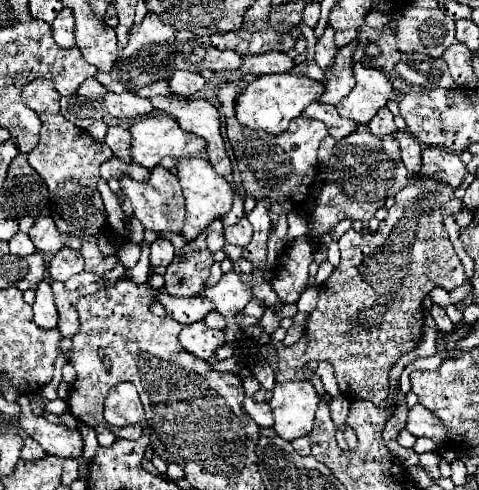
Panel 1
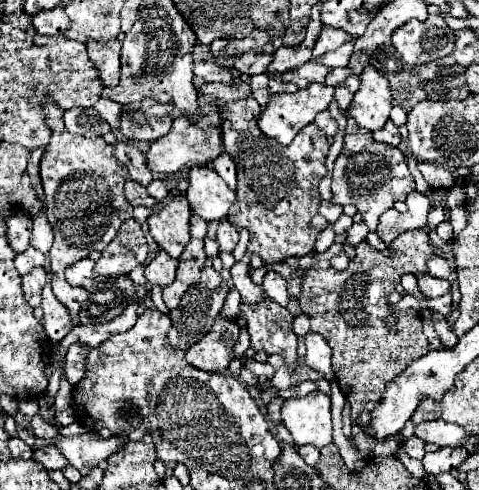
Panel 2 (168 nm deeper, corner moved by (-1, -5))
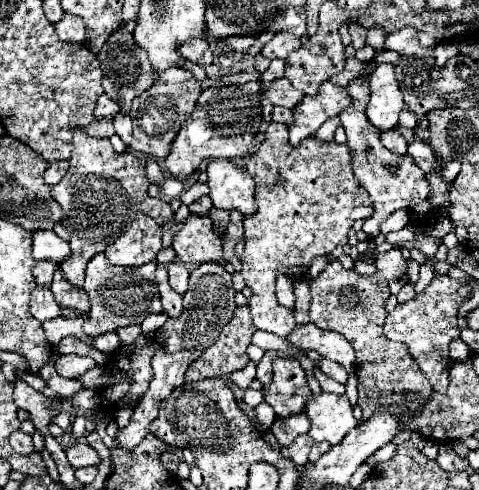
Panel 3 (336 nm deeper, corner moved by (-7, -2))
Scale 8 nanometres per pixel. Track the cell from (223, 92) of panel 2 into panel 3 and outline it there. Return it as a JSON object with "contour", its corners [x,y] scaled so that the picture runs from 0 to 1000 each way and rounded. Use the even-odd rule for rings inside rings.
{"contour":[[[597,159],[572,165],[559,180],[559,200],[568,204],[568,212],[597,218],[603,224],[612,224],[633,196],[635,190],[618,184]]]}

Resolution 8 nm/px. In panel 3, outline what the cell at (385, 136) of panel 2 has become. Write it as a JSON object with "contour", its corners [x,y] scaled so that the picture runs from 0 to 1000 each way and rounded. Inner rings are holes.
{"contour":[[[831,265],[797,269],[793,286],[797,286],[797,294],[802,294],[814,310],[823,310],[827,318],[843,318],[843,314],[848,314],[848,298],[852,298],[852,290],[848,290],[843,278],[831,273]]]}

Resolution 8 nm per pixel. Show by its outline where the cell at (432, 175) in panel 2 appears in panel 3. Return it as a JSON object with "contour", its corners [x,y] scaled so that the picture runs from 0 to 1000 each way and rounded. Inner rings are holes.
{"contour":[[[873,282],[852,294],[852,318],[856,318],[856,322],[868,331],[868,339],[873,339],[877,347],[885,347],[885,351],[902,351],[902,347],[910,347],[910,343],[919,339],[906,306],[902,306],[889,290],[881,290],[881,286],[873,286]]]}

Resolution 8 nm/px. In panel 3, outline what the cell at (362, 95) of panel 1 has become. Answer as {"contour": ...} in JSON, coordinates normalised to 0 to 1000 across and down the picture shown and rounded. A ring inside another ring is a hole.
{"contour":[[[793,131],[772,155],[772,208],[764,237],[789,265],[802,269],[831,257],[831,237],[839,224],[843,200],[823,155],[823,135]]]}

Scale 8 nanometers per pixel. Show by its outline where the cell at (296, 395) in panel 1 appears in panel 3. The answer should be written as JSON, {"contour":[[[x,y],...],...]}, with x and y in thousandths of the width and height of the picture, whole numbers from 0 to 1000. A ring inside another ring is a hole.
{"contour":[[[681,804],[651,808],[639,824],[639,849],[651,857],[647,890],[656,902],[706,906],[735,873],[747,869],[739,853],[735,824],[722,804]]]}

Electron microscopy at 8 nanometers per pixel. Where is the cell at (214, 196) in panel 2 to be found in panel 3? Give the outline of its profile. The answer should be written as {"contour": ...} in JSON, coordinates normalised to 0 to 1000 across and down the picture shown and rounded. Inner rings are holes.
{"contour":[[[438,327],[430,355],[438,404],[451,424],[476,433],[501,429],[509,441],[534,433],[534,371],[518,347],[489,339],[480,327]]]}

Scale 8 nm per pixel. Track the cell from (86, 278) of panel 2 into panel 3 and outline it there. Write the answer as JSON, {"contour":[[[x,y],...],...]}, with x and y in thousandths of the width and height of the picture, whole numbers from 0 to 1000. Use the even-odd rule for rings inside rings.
{"contour":[[[205,518],[184,535],[175,592],[188,604],[188,657],[175,665],[184,686],[209,686],[217,678],[234,678],[251,665],[296,661],[305,645],[334,641],[334,592],[326,584],[326,543],[330,535],[313,535],[301,543],[234,543],[217,518]]]}

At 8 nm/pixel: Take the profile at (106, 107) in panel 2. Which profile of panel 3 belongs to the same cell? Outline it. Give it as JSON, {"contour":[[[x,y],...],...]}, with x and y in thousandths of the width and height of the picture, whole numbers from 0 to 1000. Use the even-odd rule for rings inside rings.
{"contour":[[[242,233],[238,237],[238,261],[242,261],[242,273],[251,278],[251,286],[271,302],[271,290],[276,290],[276,241],[259,237],[259,233]]]}

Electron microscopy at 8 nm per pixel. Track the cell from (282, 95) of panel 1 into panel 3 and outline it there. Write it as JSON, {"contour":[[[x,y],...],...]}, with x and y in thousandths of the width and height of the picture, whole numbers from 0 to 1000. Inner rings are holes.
{"contour":[[[676,167],[660,196],[639,196],[614,220],[614,253],[605,257],[605,294],[622,298],[635,282],[656,278],[668,253],[685,241],[706,237],[735,208],[722,180],[697,176],[693,167]]]}

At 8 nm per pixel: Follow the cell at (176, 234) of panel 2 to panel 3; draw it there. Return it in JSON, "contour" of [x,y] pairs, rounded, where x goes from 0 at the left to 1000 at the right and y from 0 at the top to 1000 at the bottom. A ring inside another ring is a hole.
{"contour":[[[405,441],[388,449],[380,469],[363,482],[363,510],[380,535],[422,539],[455,535],[476,539],[463,514],[463,482],[447,473],[447,453],[434,441]]]}

